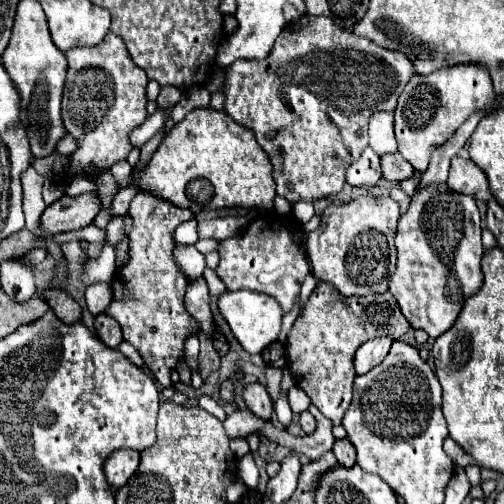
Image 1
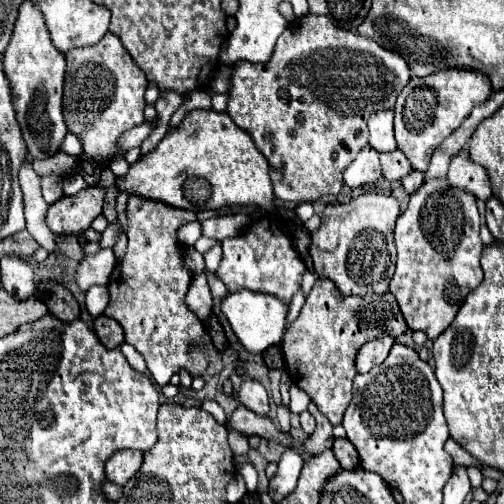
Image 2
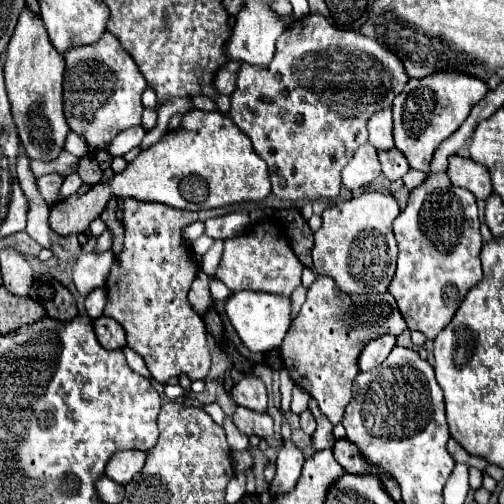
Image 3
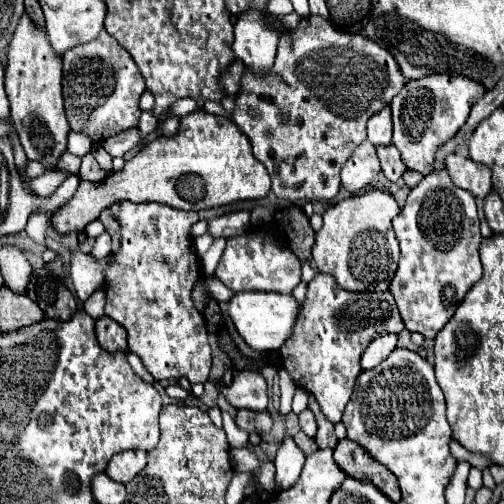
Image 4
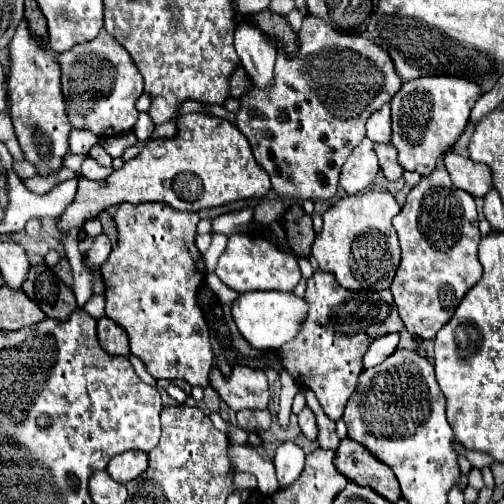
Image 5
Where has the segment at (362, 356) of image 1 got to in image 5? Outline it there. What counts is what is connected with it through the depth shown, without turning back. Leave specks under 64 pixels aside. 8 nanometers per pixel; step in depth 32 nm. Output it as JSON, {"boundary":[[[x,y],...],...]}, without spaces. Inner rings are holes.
{"boundary":[[[386,334],[386,336],[376,338],[376,340],[370,344],[368,352],[364,354],[364,368],[374,368],[374,366],[378,366],[380,362],[384,362],[384,360],[396,350],[398,338],[400,338],[398,334]]]}

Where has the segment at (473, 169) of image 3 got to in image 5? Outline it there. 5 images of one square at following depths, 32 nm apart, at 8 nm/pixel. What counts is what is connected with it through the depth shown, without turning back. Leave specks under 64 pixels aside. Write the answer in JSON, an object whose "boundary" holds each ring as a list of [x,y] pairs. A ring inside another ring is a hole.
{"boundary":[[[448,152],[444,156],[444,165],[452,178],[452,182],[470,192],[472,196],[486,196],[492,188],[492,174],[486,164],[476,164],[470,158]]]}

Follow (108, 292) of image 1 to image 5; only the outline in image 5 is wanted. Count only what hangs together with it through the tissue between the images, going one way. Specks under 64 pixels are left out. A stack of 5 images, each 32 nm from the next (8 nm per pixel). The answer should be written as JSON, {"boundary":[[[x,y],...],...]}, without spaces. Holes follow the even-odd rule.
{"boundary":[[[94,294],[86,304],[84,310],[92,316],[92,318],[102,318],[104,316],[104,294]]]}

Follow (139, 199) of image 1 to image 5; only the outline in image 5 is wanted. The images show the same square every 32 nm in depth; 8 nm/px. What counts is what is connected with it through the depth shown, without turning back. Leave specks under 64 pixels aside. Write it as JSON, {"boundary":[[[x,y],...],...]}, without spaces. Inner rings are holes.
{"boundary":[[[120,204],[114,214],[118,226],[118,248],[102,264],[106,286],[106,316],[128,332],[130,352],[138,356],[156,380],[182,378],[190,386],[206,386],[212,368],[212,346],[208,324],[196,302],[196,292],[206,278],[204,262],[196,250],[196,212],[180,212],[168,204]]]}

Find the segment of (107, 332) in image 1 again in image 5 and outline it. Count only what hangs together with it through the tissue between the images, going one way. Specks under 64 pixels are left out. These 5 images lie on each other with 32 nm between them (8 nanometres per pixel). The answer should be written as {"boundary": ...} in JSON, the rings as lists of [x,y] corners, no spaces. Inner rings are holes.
{"boundary":[[[106,316],[98,320],[98,340],[100,340],[100,346],[102,346],[104,350],[108,350],[110,354],[130,356],[126,330],[120,328],[114,320],[110,320],[110,318],[106,318]]]}

